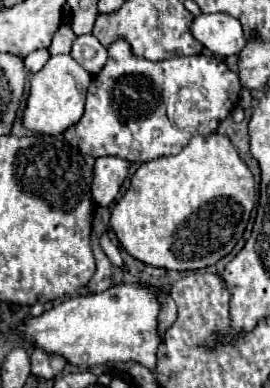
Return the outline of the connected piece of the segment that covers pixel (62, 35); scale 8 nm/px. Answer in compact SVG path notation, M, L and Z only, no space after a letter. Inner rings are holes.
M62 24L58 28L58 32L54 34L54 40L50 44L50 54L56 56L56 54L70 54L70 48L72 48L72 42L76 40L76 34L72 32L70 24Z

